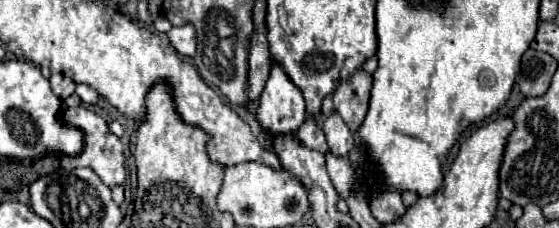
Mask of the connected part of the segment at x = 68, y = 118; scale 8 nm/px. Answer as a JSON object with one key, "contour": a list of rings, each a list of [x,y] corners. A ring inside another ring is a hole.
{"contour":[[[76,106],[76,108],[66,108],[62,114],[62,120],[68,126],[74,126],[78,130],[82,130],[84,134],[84,148],[76,158],[70,156],[60,156],[60,166],[62,168],[80,168],[80,166],[88,166],[92,168],[100,180],[104,180],[104,184],[108,184],[108,188],[114,188],[118,184],[122,184],[126,180],[126,170],[124,170],[124,146],[120,142],[118,136],[114,136],[108,130],[108,124],[102,116],[94,114],[92,110],[84,108],[84,106]]]}

